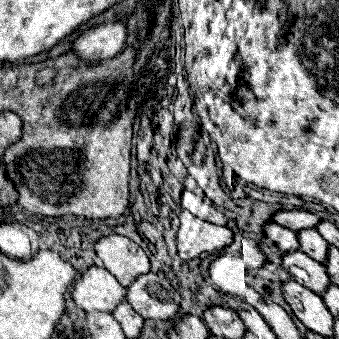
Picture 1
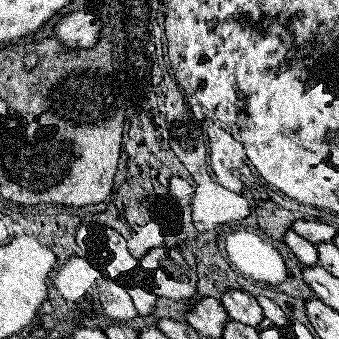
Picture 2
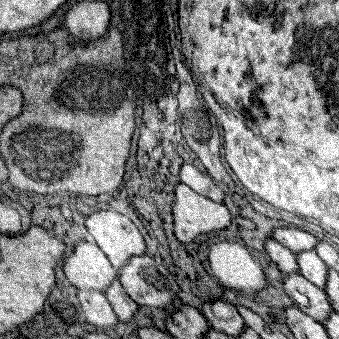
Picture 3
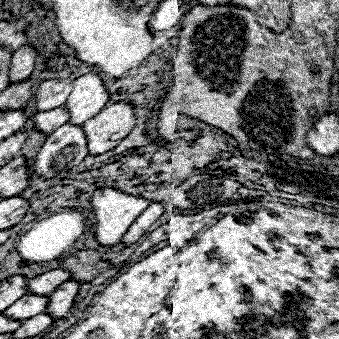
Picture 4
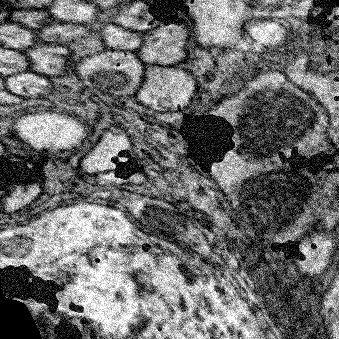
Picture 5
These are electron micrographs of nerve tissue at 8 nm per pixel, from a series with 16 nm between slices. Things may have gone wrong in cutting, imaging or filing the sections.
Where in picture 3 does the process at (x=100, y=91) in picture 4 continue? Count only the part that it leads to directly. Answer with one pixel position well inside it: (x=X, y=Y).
(x=86, y=267)

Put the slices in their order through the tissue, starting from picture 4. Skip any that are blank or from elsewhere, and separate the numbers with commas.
4, 5, 2, 1, 3

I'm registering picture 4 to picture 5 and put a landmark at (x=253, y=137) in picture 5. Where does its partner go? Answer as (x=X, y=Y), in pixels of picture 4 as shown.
(x=215, y=69)

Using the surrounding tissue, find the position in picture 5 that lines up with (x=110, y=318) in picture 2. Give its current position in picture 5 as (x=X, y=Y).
(x=136, y=0)

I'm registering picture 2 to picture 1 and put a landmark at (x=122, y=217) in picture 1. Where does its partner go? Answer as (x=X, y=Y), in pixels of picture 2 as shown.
(x=102, y=204)

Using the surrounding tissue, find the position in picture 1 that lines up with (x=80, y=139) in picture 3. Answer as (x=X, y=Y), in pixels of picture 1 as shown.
(x=80, y=156)

